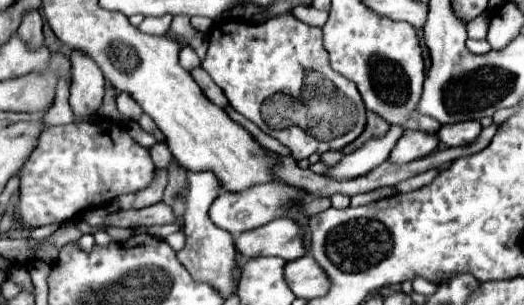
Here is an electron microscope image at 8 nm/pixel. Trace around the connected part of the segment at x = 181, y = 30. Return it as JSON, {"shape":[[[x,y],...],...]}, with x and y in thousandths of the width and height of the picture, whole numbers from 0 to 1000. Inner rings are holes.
{"shape":[[[332,52],[328,85],[324,85],[324,105],[336,111],[336,118],[344,118],[344,125],[363,131],[363,138],[366,138],[363,151],[366,151],[366,157],[374,164],[374,177],[389,197],[389,170],[393,170],[393,118],[382,111],[382,105],[374,105],[374,98],[363,85],[363,59],[359,59],[359,52]],[[378,144],[385,144],[385,151],[378,151]]]}

